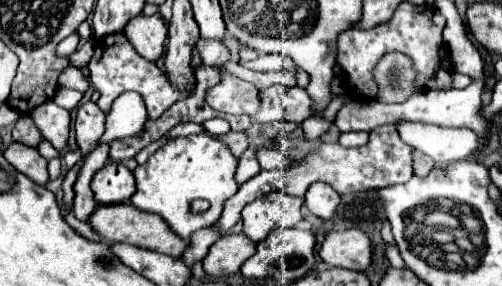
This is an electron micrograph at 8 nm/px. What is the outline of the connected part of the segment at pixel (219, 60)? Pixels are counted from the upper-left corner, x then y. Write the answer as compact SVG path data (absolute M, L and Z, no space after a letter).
M199 39L197 49L199 49L199 53L201 53L203 65L217 65L217 67L221 67L223 63L227 63L227 61L230 60L230 53L221 41Z

